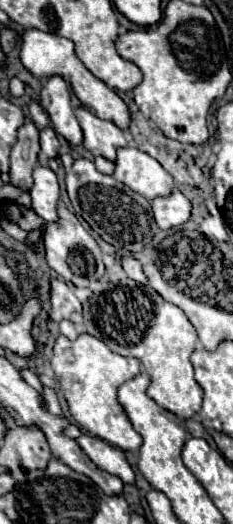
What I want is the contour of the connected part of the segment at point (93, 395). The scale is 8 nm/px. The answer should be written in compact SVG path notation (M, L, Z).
M81 333L75 341L59 335L53 347L51 367L75 421L83 425L87 433L109 441L123 451L139 451L143 439L133 429L127 413L117 401L119 385L141 373L141 363L135 357L123 357L113 353L107 345L103 345L103 341L91 337L89 333Z

